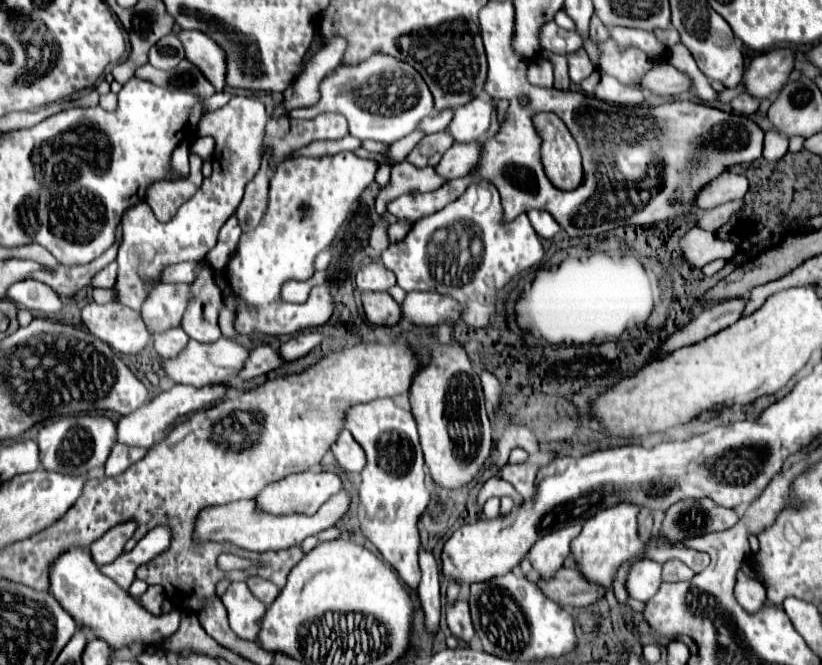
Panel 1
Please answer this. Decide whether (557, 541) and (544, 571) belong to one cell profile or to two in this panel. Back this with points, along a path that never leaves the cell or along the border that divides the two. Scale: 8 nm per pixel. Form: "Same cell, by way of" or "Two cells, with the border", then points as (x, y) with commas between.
Same cell, by way of (552, 556)

